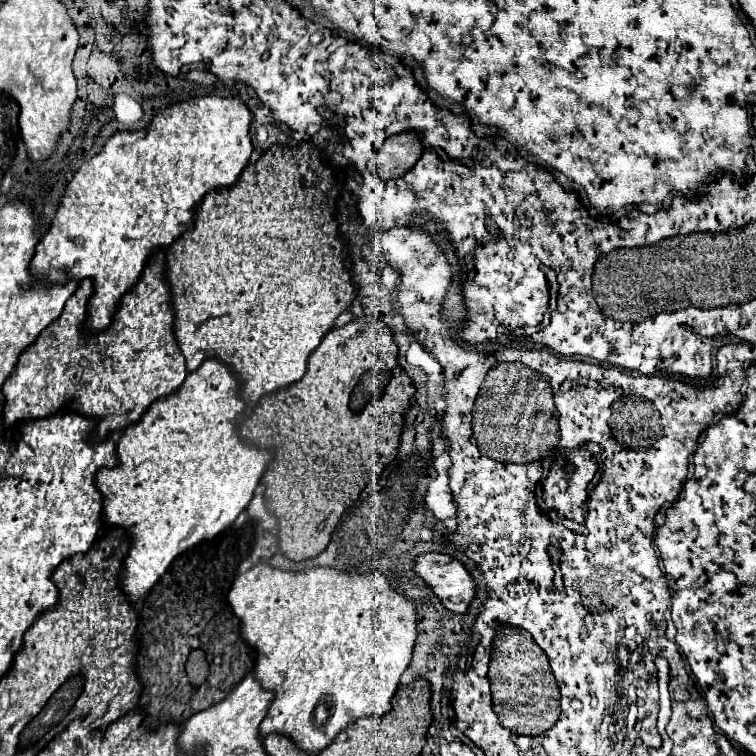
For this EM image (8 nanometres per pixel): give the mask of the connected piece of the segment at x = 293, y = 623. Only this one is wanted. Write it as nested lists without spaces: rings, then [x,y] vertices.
[[[260,563],[256,567],[248,569],[246,573],[242,573],[240,577],[236,577],[236,581],[232,583],[230,593],[228,593],[228,603],[240,621],[240,635],[256,651],[256,667],[254,667],[256,681],[260,681],[266,691],[274,693],[268,713],[260,725],[262,739],[270,733],[284,735],[284,737],[292,739],[300,751],[314,755],[314,753],[320,753],[322,749],[326,749],[340,731],[344,731],[348,725],[356,723],[358,719],[370,717],[370,715],[382,717],[390,711],[390,701],[392,701],[396,689],[400,687],[400,675],[406,671],[406,667],[412,659],[412,647],[414,647],[414,639],[416,639],[416,607],[414,607],[414,603],[406,601],[400,593],[396,593],[390,587],[388,579],[382,577],[382,573],[348,575],[348,573],[328,569],[328,567],[314,567],[314,569],[302,571],[302,573],[288,573],[288,571],[272,569],[272,567]]]

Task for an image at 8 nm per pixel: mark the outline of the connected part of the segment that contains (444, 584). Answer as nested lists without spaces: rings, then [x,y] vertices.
[[[422,553],[414,557],[412,569],[446,609],[466,613],[474,597],[474,581],[460,561],[440,553]]]

